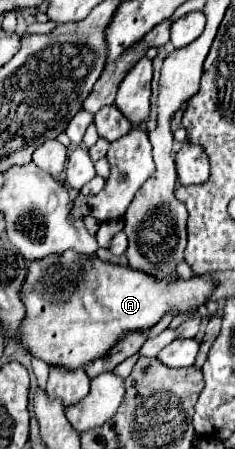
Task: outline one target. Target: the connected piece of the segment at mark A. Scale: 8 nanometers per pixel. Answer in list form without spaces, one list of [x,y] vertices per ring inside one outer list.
[[[68,250],[66,254],[50,254],[30,264],[26,280],[22,284],[20,296],[26,306],[26,318],[22,322],[20,338],[32,356],[42,358],[46,364],[56,364],[56,366],[64,366],[72,370],[106,354],[110,346],[124,332],[150,328],[156,322],[160,322],[162,316],[168,314],[170,310],[180,314],[180,312],[202,306],[212,290],[214,290],[212,280],[200,278],[200,276],[192,276],[186,282],[178,278],[176,284],[168,286],[166,282],[158,282],[150,278],[148,274],[102,262],[96,254],[82,256],[82,254],[74,254],[72,250]]]

